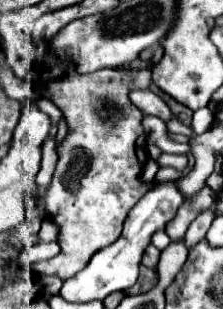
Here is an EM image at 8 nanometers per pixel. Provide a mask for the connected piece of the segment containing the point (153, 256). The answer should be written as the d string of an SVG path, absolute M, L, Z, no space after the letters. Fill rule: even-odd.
M149 245L149 247L145 249L145 255L143 255L143 265L145 265L147 269L157 269L159 253L161 253L161 251L159 251L155 245Z

